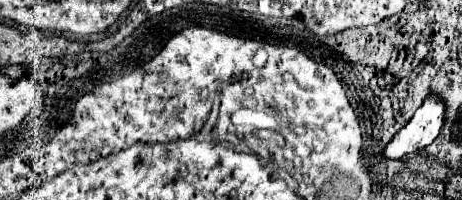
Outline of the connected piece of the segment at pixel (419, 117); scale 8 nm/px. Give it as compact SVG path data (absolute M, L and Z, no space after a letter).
M429 95L425 103L417 109L417 113L411 117L411 121L389 141L383 155L387 159L397 161L431 145L443 127L443 113L443 99L439 95Z

